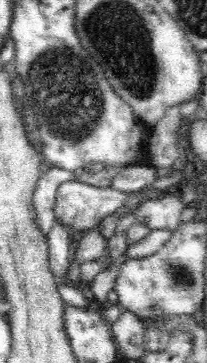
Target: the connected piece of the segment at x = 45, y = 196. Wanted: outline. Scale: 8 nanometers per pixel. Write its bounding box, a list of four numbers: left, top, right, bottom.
[32,166,76,237]

